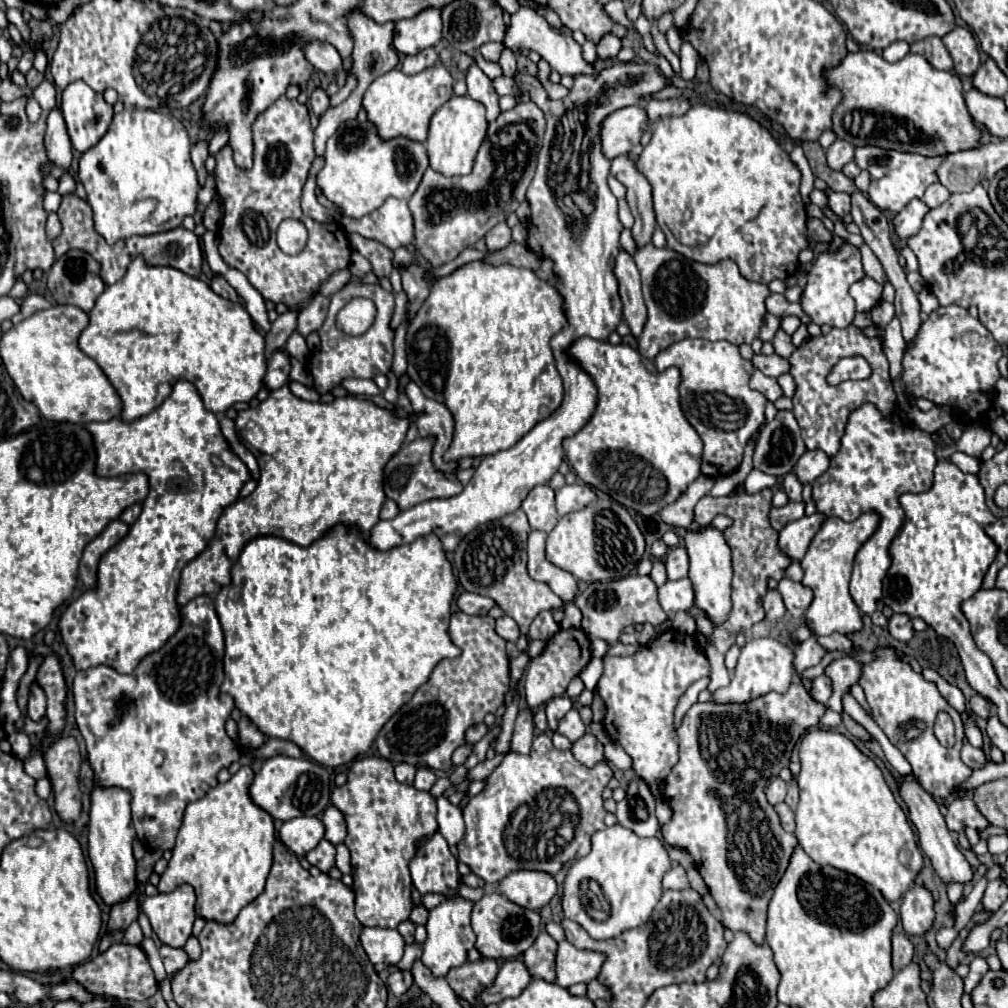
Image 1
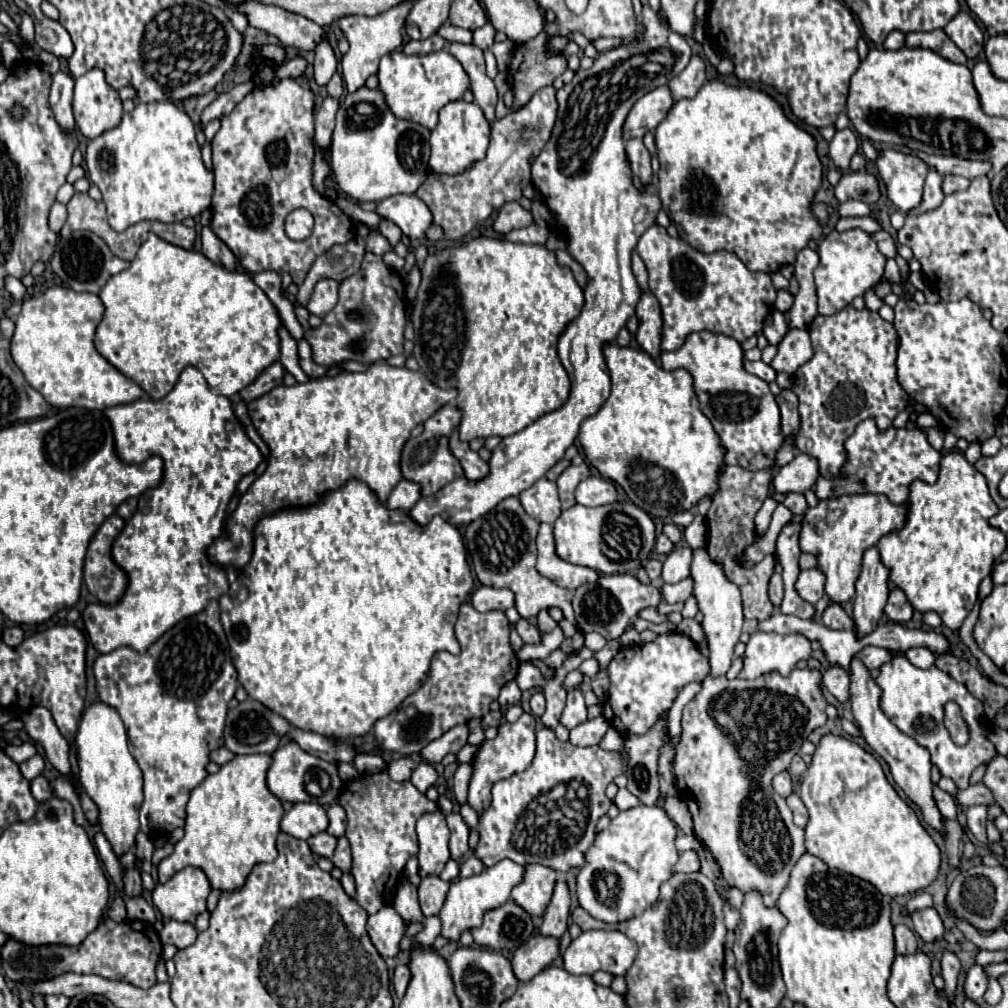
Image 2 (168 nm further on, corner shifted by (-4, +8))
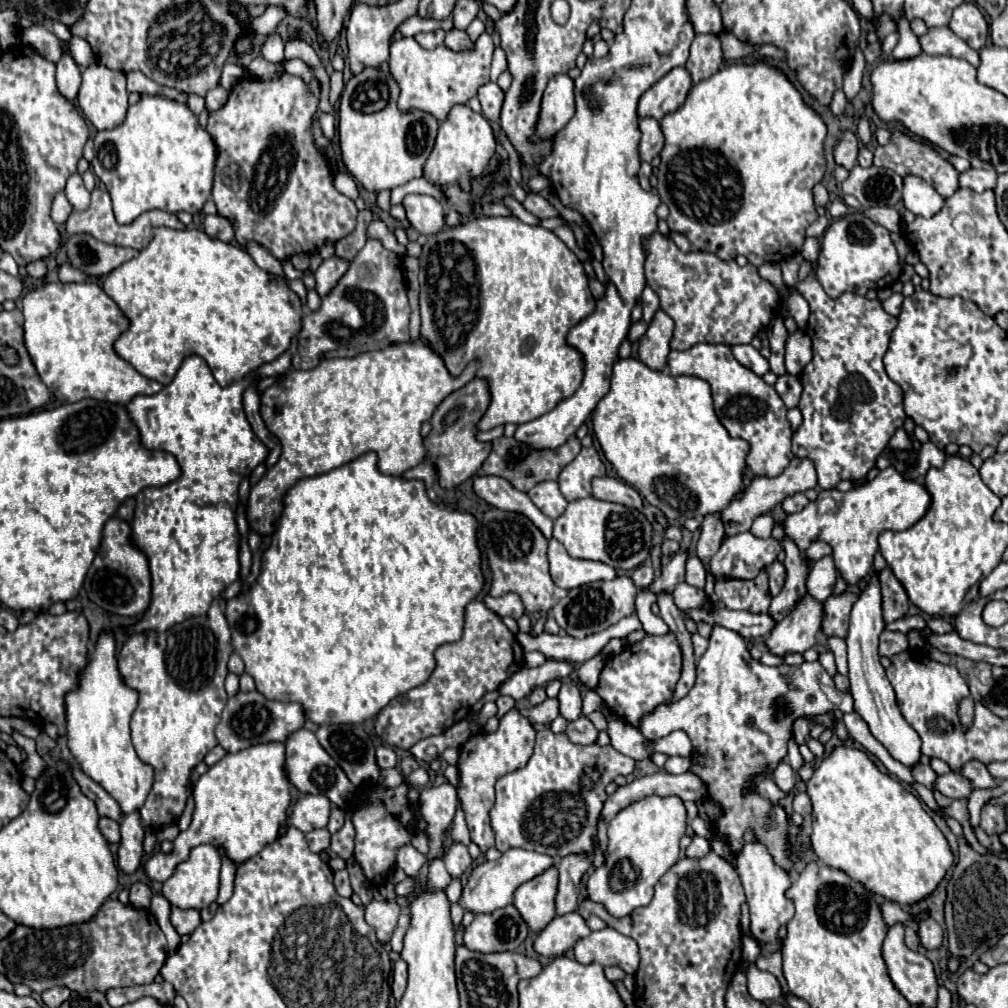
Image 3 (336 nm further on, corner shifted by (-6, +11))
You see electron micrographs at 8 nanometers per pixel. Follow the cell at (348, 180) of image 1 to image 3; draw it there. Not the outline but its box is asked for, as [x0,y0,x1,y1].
[338,68,438,192]

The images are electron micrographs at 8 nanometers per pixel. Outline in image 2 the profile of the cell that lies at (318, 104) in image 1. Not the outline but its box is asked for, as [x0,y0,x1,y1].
[314,33,336,85]

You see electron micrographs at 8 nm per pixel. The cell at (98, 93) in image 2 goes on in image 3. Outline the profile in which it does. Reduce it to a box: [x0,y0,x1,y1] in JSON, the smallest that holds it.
[78,64,128,130]

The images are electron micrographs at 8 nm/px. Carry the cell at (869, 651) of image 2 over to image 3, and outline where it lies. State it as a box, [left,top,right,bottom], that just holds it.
[880,630,908,658]

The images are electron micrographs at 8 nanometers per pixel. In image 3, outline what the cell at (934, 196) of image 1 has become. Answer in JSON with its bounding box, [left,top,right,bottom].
[958,168,998,192]

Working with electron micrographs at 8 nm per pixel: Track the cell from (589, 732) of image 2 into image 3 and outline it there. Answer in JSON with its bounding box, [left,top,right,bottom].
[566,716,598,744]

